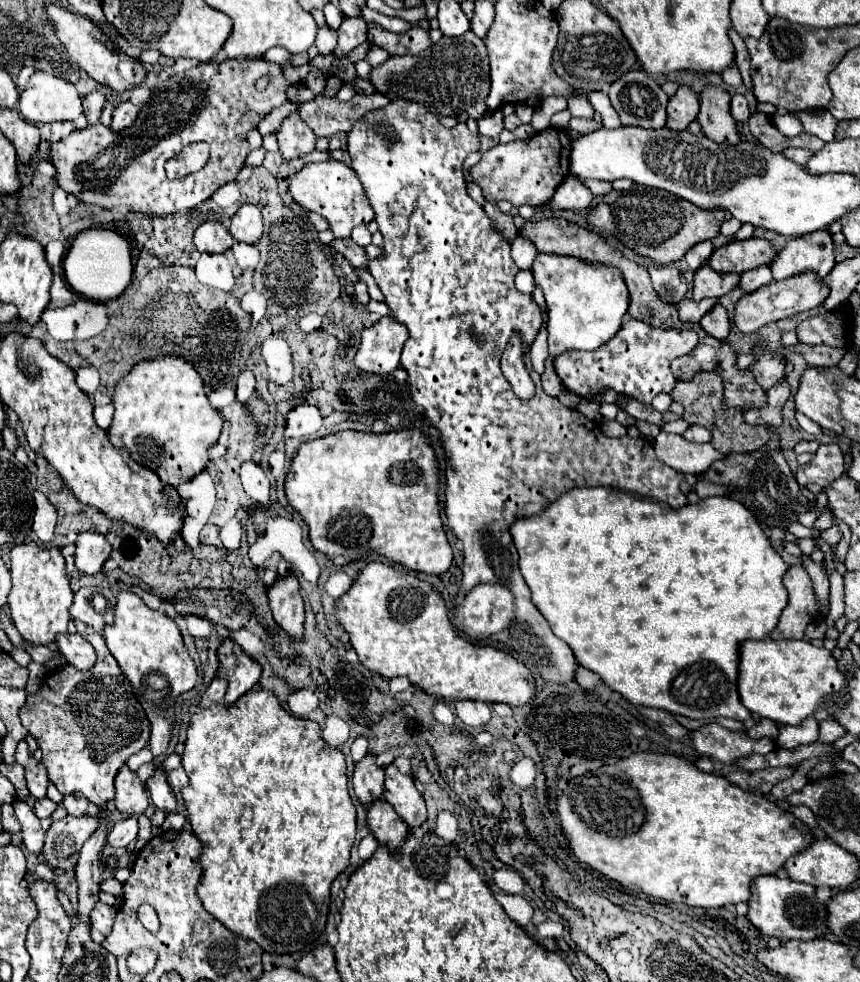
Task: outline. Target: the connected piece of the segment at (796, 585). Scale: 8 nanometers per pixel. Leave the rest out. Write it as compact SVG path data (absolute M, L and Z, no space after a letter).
M791 566L783 578L783 584L789 592L789 604L785 606L779 628L773 630L773 640L801 640L807 624L817 616L817 602L811 586L811 578L801 566Z

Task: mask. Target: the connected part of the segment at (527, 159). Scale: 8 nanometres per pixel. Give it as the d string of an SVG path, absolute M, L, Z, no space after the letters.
M547 128L537 134L533 134L527 140L513 140L509 144L497 144L491 150L483 152L481 160L471 168L473 182L477 182L483 190L483 196L487 200L509 200L513 206L539 206L551 202L557 186L565 180L569 174L569 152L571 152L571 136L563 128Z

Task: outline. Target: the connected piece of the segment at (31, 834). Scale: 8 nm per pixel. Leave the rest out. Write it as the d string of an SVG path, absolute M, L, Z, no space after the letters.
M15 802L13 808L15 808L17 820L23 826L21 832L23 832L25 848L29 852L33 852L33 854L41 854L41 848L43 848L43 842L45 842L45 832L41 830L39 818L31 812L31 808L25 802Z

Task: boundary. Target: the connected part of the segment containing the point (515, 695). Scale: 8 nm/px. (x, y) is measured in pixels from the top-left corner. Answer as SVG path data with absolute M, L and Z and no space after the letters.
M369 562L351 590L337 600L337 620L347 630L351 646L355 648L361 664L367 670L379 672L385 678L407 676L411 684L423 688L427 694L443 696L445 700L481 700L487 704L505 702L509 706L523 706L535 694L535 680L531 670L517 662L511 654L495 648L481 646L459 636L449 622L449 610L439 590L427 586L417 576L397 570L383 562Z

